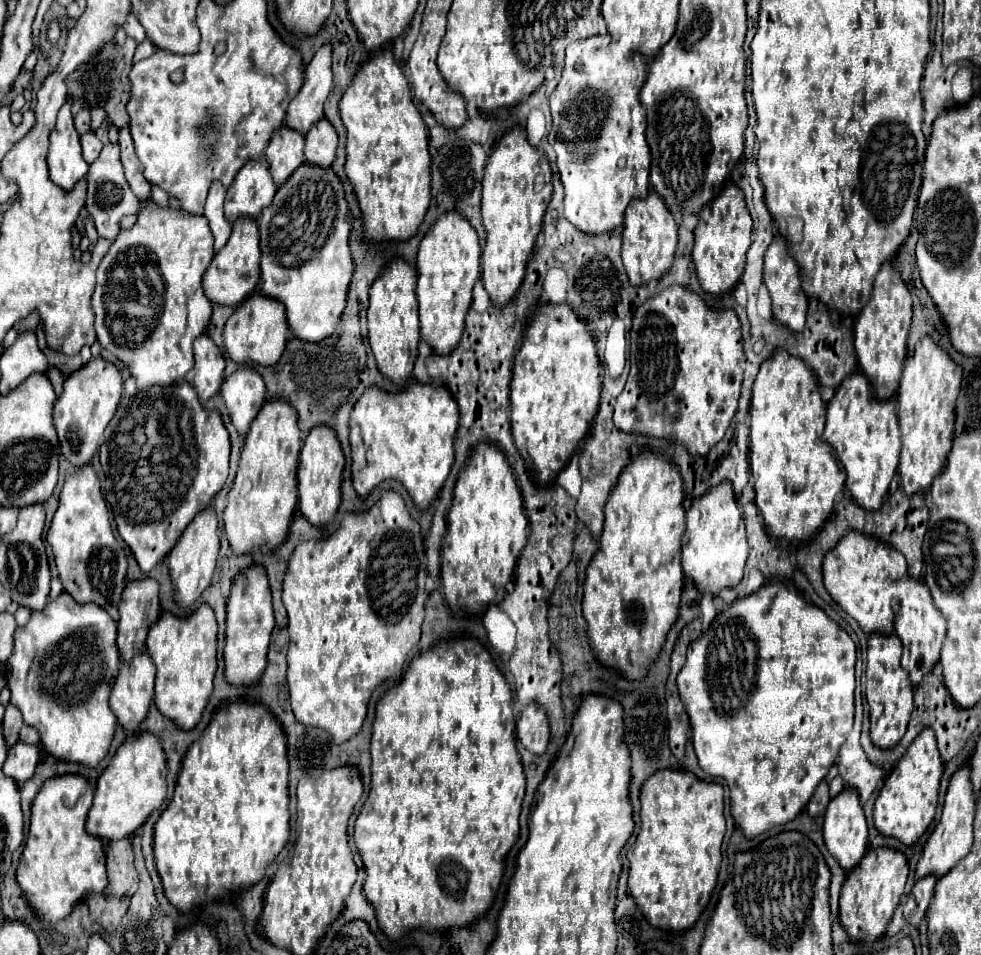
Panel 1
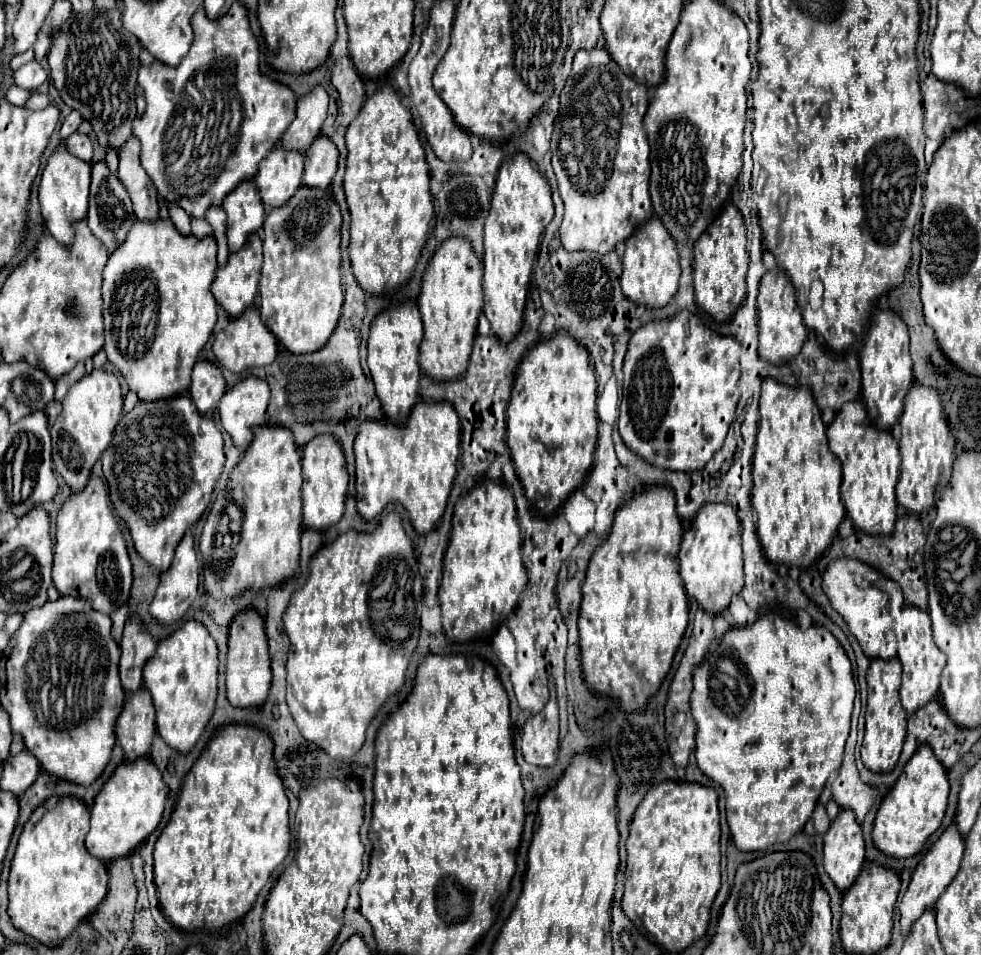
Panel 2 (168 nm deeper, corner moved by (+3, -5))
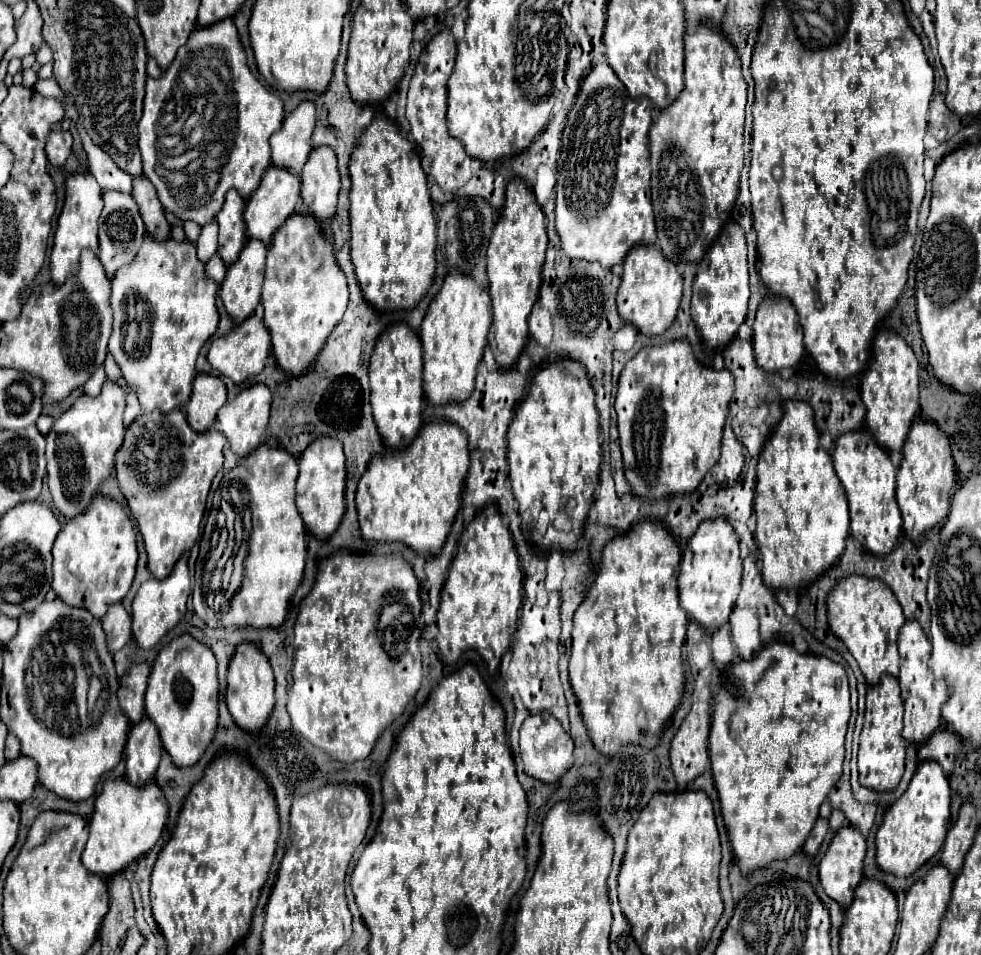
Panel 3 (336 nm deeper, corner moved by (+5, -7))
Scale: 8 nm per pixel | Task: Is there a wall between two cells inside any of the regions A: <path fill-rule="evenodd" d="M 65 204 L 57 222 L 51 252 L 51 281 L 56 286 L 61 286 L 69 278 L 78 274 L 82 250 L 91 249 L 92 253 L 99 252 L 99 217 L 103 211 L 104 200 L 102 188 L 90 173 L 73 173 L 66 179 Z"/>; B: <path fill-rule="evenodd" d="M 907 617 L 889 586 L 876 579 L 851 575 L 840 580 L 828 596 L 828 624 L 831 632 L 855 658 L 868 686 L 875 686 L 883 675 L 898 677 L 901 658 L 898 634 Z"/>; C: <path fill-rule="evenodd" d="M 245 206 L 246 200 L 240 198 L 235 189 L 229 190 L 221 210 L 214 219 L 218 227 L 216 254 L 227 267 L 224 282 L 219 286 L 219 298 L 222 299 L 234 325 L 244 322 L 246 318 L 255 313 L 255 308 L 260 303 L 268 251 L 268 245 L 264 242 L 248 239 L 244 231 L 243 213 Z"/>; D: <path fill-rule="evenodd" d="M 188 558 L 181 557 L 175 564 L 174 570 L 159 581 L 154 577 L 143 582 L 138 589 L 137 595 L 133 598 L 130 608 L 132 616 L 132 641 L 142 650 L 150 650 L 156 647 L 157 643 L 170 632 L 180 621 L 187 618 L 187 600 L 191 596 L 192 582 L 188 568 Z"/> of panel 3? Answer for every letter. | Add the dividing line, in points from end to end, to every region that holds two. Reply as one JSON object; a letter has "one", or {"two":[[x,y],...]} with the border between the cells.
{"A":"one","B":"one","C":{"two":[[248,239],[244,243],[239,255],[227,267]]},"D":"one"}

